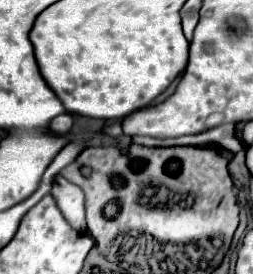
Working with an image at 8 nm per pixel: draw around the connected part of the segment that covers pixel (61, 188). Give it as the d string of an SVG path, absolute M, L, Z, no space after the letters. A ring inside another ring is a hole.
M59 175L57 181L53 183L51 195L55 197L55 201L57 201L61 213L65 215L65 219L69 221L69 225L79 233L87 233L85 209L83 209L83 191Z

